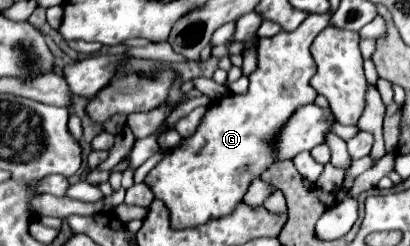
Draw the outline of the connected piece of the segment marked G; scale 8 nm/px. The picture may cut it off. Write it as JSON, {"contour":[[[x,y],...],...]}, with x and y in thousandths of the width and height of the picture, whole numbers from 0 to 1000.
{"contour":[[[751,65],[732,98],[732,114],[712,130],[688,122],[663,154],[639,154],[629,195],[629,276],[610,309],[615,333],[605,374],[590,390],[546,390],[537,407],[522,407],[493,472],[478,537],[459,561],[444,561],[444,577],[429,602],[410,610],[400,642],[366,691],[366,707],[356,715],[356,748],[376,780],[376,797],[405,829],[415,862],[415,919],[424,935],[493,919],[512,894],[566,870],[571,846],[590,821],[590,797],[600,789],[615,732],[634,724],[639,699],[673,659],[663,602],[683,528],[732,431],[761,423],[771,398],[771,374],[756,350],[756,317],[771,301],[771,252],[756,220],[756,179],[800,98],[805,65]]]}

